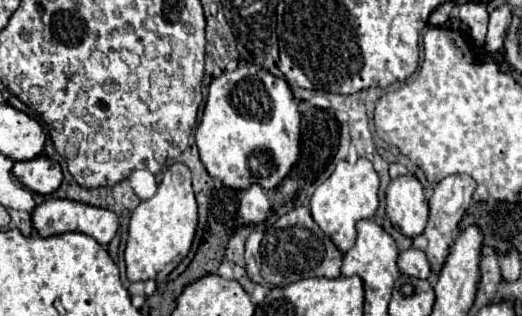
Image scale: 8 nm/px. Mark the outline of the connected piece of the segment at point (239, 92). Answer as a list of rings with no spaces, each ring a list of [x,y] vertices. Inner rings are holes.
[[[242,59],[234,71],[224,71],[210,83],[196,145],[208,173],[226,187],[246,189],[254,183],[264,189],[278,187],[298,159],[298,143],[300,113],[284,79]]]

